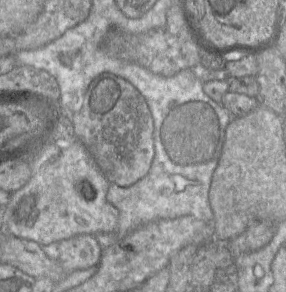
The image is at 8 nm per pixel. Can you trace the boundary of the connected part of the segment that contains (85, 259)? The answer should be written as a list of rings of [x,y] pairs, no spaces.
[[[79,235],[59,242],[58,262],[66,274],[99,264],[103,249],[92,235]]]

